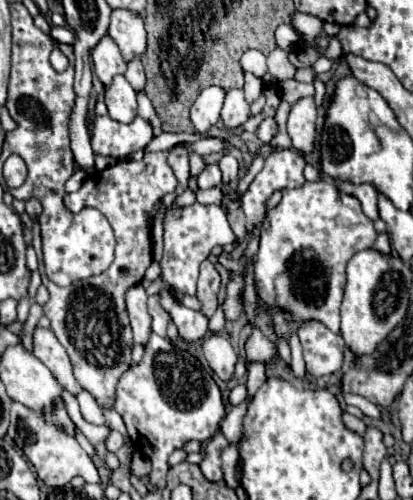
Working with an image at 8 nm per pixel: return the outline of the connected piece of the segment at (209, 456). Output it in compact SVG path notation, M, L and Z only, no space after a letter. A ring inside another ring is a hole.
M222 433L212 437L208 445L204 447L204 459L200 463L200 469L208 481L220 481L222 479L222 467L220 467L220 453L226 447L226 439Z

